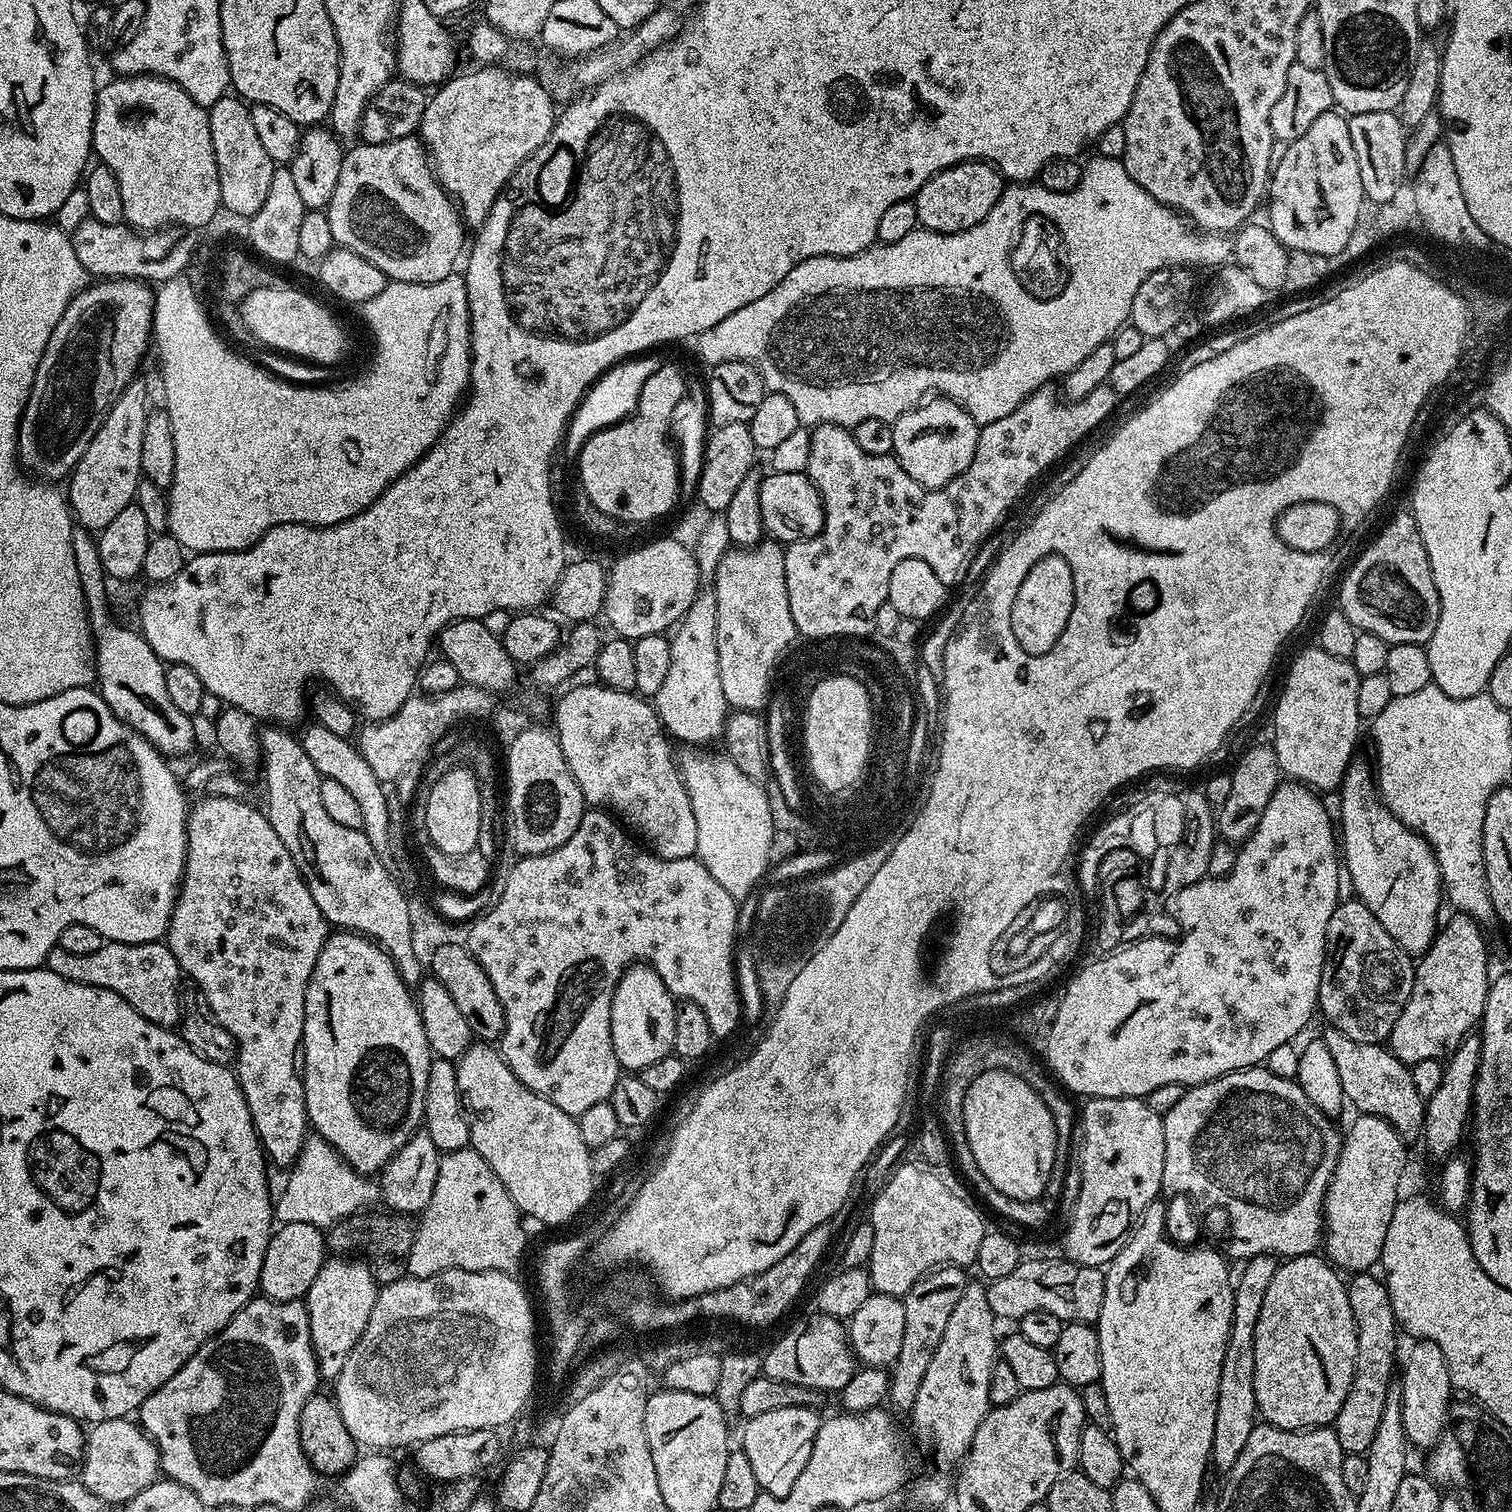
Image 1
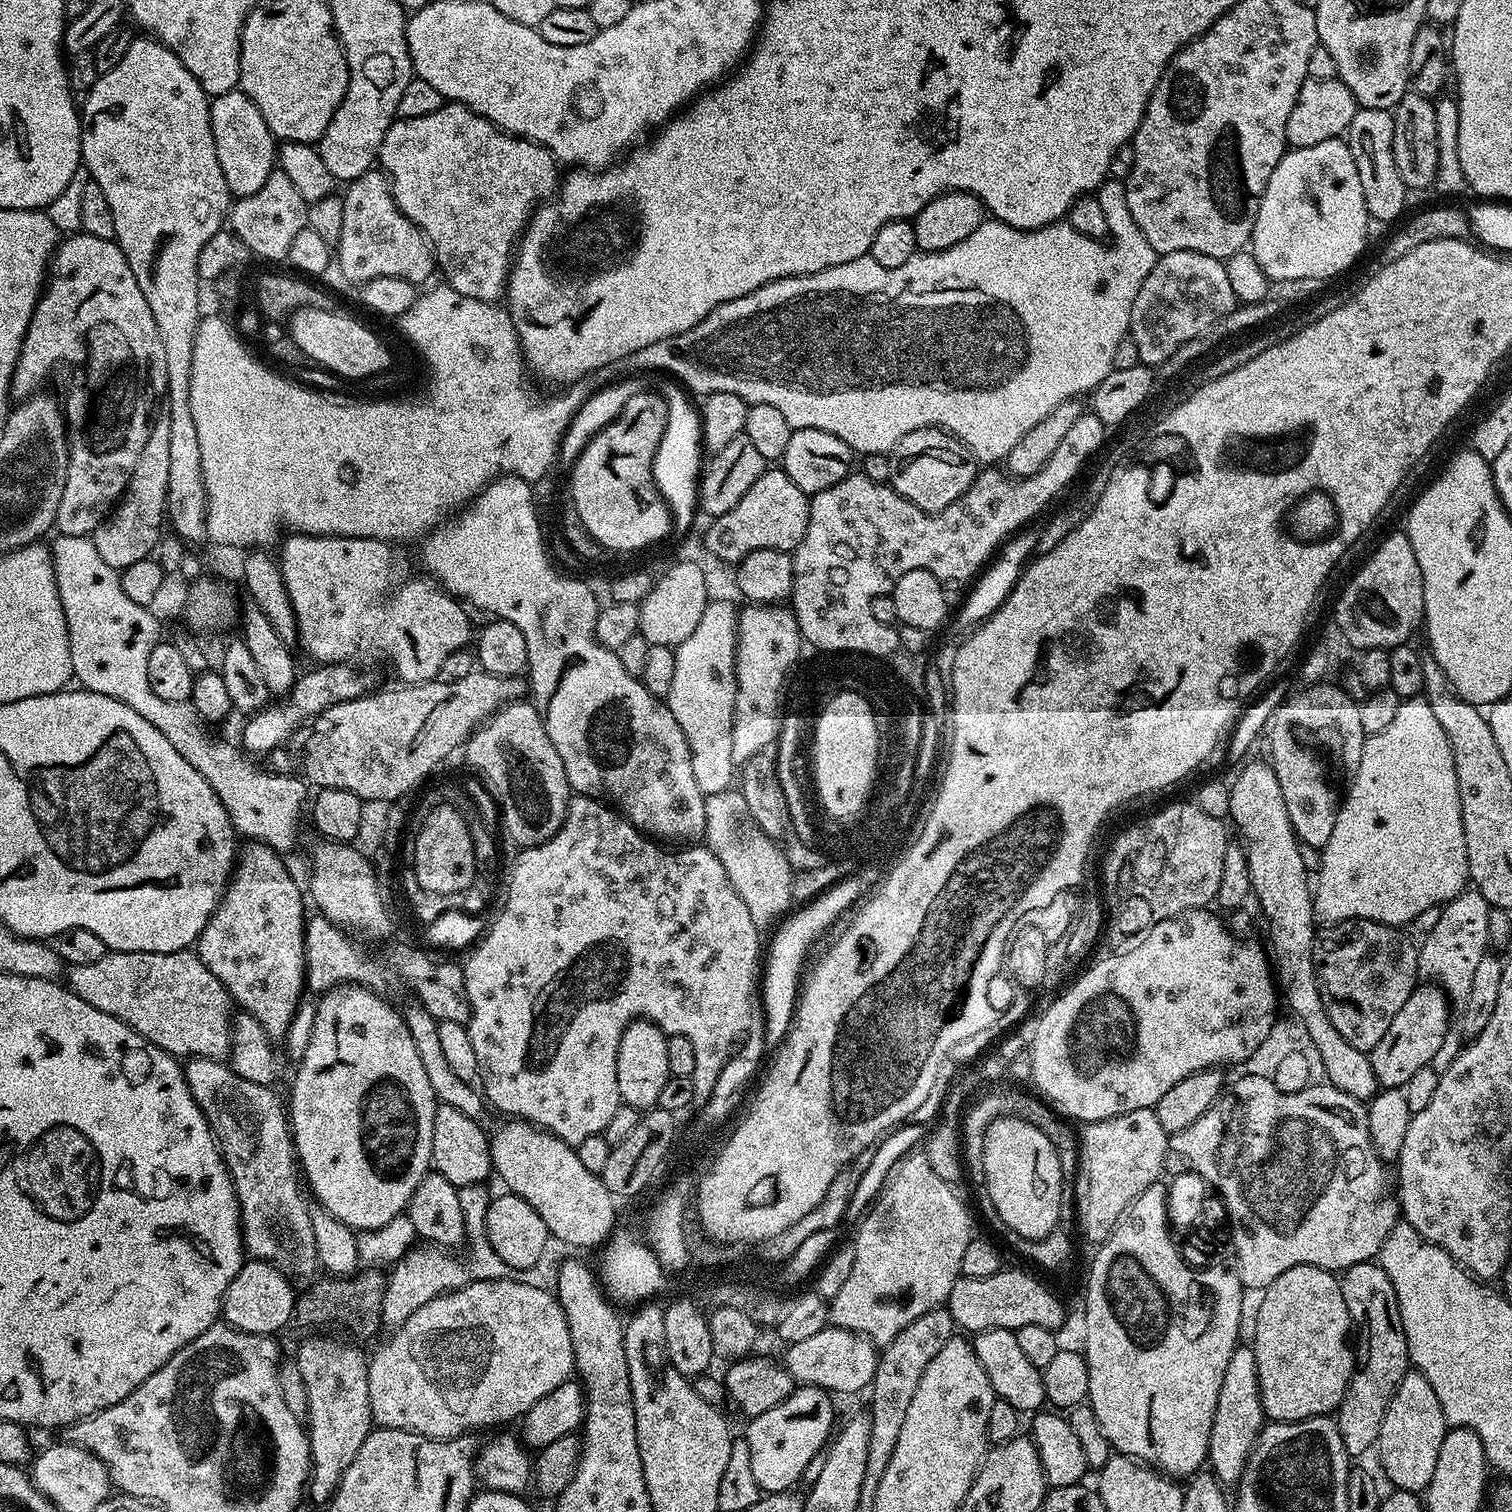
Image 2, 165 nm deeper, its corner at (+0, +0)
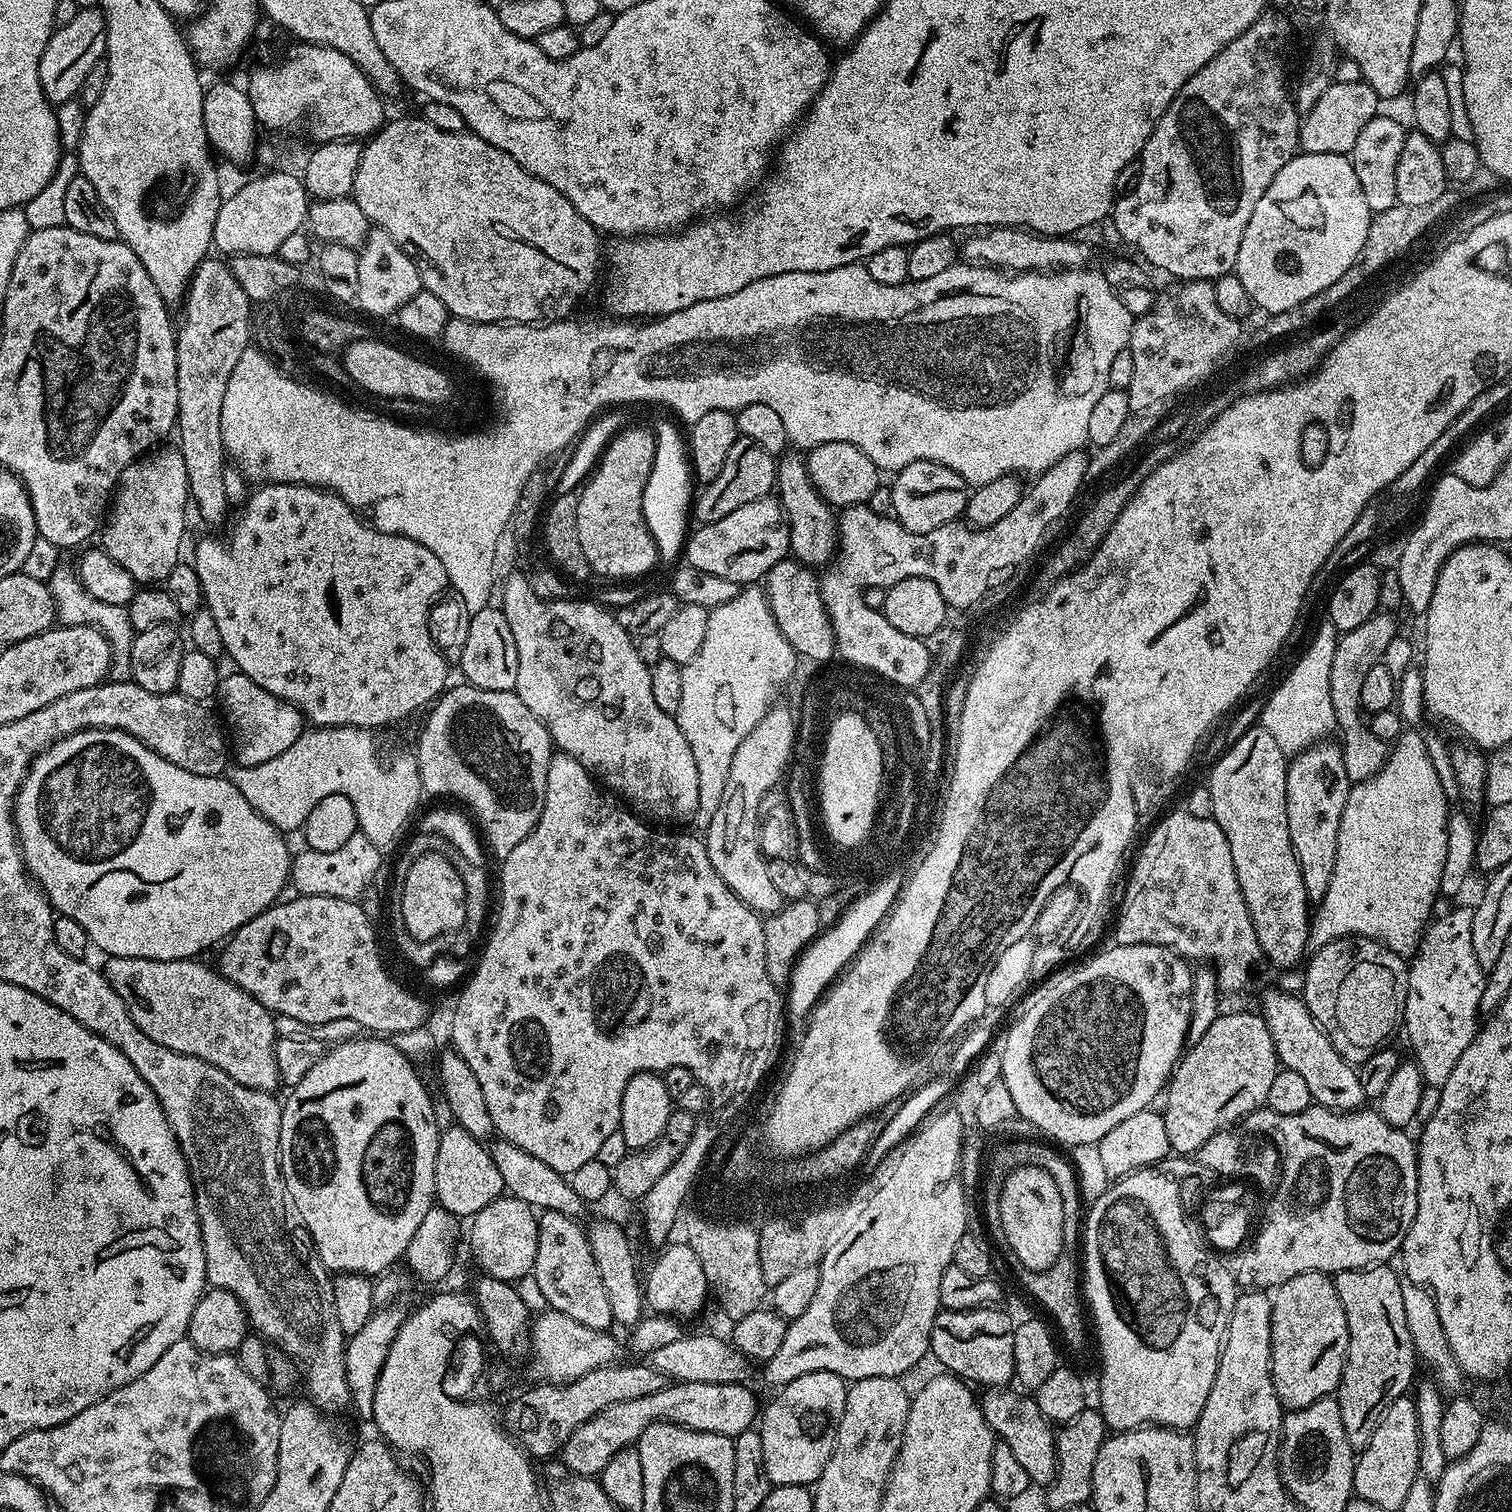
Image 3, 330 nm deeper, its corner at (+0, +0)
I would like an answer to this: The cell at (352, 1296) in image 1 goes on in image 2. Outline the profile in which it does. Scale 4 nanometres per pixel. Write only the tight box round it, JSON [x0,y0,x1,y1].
[294,1336,374,1502]

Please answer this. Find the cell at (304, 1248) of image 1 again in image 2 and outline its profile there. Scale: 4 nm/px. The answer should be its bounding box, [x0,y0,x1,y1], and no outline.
[222,1259,297,1336]

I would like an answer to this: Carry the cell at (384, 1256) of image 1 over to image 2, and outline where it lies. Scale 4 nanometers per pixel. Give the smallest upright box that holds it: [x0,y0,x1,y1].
[294,1270,387,1342]

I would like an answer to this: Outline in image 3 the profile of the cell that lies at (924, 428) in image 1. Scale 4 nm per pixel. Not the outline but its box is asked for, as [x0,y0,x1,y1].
[890,460,970,534]

